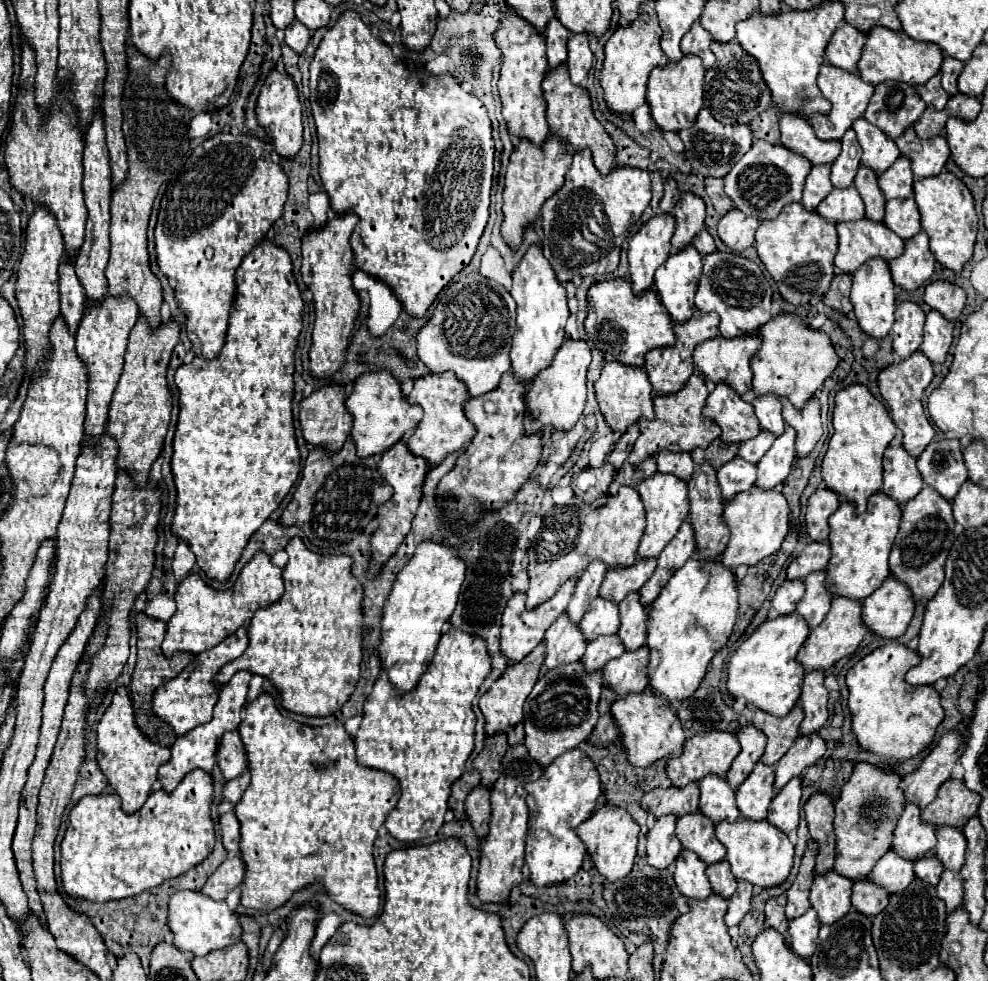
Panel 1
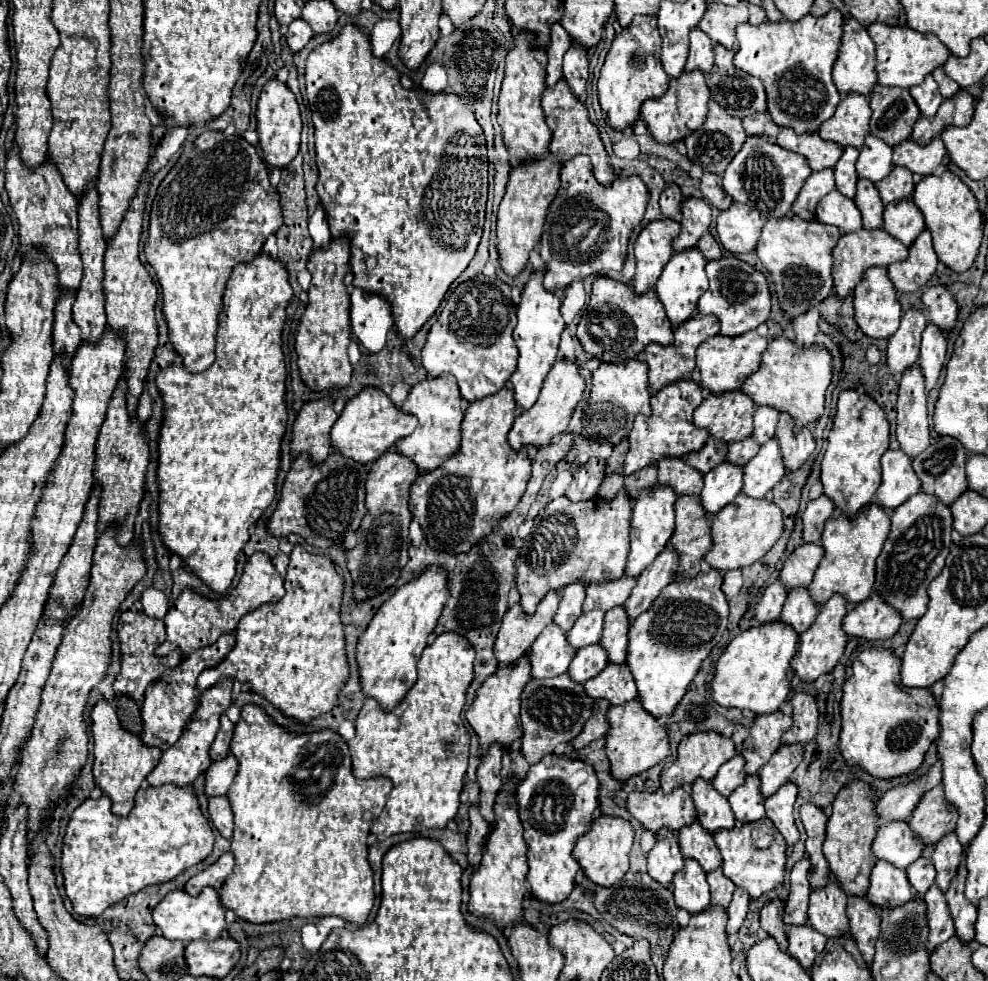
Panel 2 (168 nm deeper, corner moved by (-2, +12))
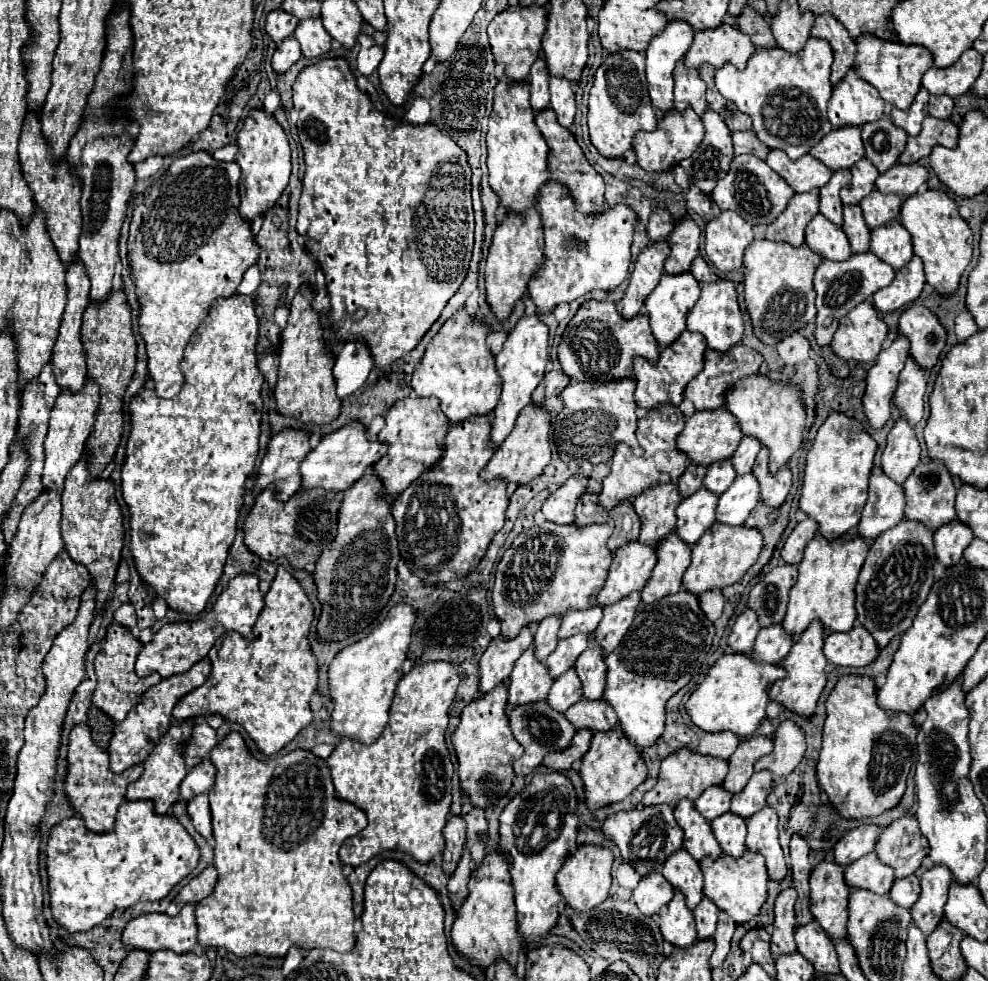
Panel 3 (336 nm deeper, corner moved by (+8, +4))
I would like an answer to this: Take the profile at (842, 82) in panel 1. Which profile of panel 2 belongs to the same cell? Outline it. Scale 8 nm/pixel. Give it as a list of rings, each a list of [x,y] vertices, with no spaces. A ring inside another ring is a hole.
[[[846,96],[838,104],[834,116],[826,120],[826,124],[822,124],[818,134],[822,140],[836,142],[842,148],[854,146],[860,150],[868,134],[870,116],[872,110],[864,96]]]

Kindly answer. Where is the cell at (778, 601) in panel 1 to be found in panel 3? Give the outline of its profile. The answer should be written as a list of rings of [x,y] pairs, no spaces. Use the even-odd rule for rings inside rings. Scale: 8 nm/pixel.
[[[746,608],[734,622],[728,646],[732,652],[752,652],[752,644],[760,632],[760,622],[752,608]]]

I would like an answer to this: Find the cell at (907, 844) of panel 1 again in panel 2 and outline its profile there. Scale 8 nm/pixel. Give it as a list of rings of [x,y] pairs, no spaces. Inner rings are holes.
[[[906,822],[884,824],[872,842],[874,860],[884,860],[902,870],[918,860],[920,854],[922,844],[910,840],[910,828],[906,828]]]

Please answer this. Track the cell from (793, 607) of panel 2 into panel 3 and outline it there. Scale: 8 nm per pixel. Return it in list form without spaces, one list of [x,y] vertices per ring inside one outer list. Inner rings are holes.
[[[770,624],[758,632],[756,644],[752,648],[752,658],[758,662],[778,664],[784,660],[786,652],[794,646],[794,636],[784,632],[782,624]]]

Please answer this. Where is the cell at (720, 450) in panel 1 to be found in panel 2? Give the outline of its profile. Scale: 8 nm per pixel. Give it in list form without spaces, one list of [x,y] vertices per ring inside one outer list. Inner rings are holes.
[[[708,438],[706,446],[698,452],[690,452],[690,456],[686,456],[686,464],[692,466],[694,470],[698,470],[702,476],[708,474],[714,466],[722,464],[724,458],[726,458],[726,448],[728,444],[722,444],[720,440],[714,440],[714,438]]]

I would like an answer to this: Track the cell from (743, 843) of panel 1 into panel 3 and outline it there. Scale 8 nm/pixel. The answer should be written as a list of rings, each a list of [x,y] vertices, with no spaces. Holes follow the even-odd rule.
[[[744,852],[738,860],[732,856],[720,856],[716,860],[700,860],[704,872],[704,896],[708,896],[720,910],[728,912],[734,922],[750,922],[762,908],[768,898],[768,868],[764,856],[758,852]]]

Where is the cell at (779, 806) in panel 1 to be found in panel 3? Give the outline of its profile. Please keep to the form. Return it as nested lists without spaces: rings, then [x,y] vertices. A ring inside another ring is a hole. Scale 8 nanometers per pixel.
[[[772,806],[752,814],[748,818],[748,836],[746,846],[752,852],[760,852],[766,858],[770,878],[782,880],[788,872],[782,846],[778,842],[778,814]]]

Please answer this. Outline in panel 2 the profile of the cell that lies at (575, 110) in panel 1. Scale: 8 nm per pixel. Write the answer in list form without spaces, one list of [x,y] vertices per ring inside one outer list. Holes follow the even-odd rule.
[[[560,80],[554,88],[546,88],[544,90],[544,96],[542,96],[542,110],[544,110],[544,116],[546,116],[546,122],[552,130],[552,144],[550,144],[550,152],[556,154],[556,156],[562,156],[564,160],[568,158],[574,158],[576,154],[584,154],[590,158],[590,164],[592,164],[592,172],[594,172],[594,178],[604,184],[604,186],[610,186],[614,180],[616,180],[616,174],[614,174],[614,168],[610,164],[610,156],[606,154],[604,150],[604,144],[600,140],[600,134],[598,134],[598,128],[590,122],[588,118],[588,110],[586,106],[576,100],[570,90],[568,90],[568,84],[564,84],[564,80]]]

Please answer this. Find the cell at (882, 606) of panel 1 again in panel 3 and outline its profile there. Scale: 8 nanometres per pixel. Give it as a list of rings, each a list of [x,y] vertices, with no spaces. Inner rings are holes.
[[[856,626],[852,632],[832,632],[824,644],[824,656],[836,666],[866,666],[878,652],[876,640],[872,640],[872,634],[864,626]]]

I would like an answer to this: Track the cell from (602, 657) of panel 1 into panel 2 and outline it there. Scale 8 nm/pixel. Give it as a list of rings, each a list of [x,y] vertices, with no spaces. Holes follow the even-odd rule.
[[[592,644],[576,652],[576,656],[570,662],[568,676],[576,684],[586,684],[586,680],[598,676],[604,668],[606,668],[606,654],[602,652],[602,648],[598,648],[598,644]]]

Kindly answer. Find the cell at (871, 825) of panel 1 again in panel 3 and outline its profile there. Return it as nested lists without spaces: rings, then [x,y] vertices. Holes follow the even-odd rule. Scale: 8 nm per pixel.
[[[832,858],[822,860],[810,876],[810,912],[832,940],[846,936],[844,924],[848,924],[848,896],[850,896],[850,886],[844,880],[844,866],[836,864]]]

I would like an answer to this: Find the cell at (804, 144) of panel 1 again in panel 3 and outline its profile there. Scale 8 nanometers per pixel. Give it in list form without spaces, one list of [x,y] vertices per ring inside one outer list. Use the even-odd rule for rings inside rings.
[[[770,150],[766,164],[774,168],[796,192],[808,192],[812,188],[822,188],[830,176],[832,170],[814,156],[800,156],[800,160],[790,160],[780,150]]]

